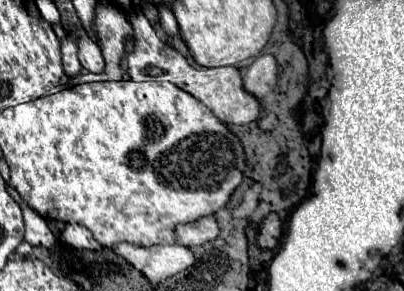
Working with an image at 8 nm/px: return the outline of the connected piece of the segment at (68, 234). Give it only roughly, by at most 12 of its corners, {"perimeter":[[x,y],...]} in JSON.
{"perimeter":[[68,224],[62,238],[84,250],[102,248],[88,228]]}

